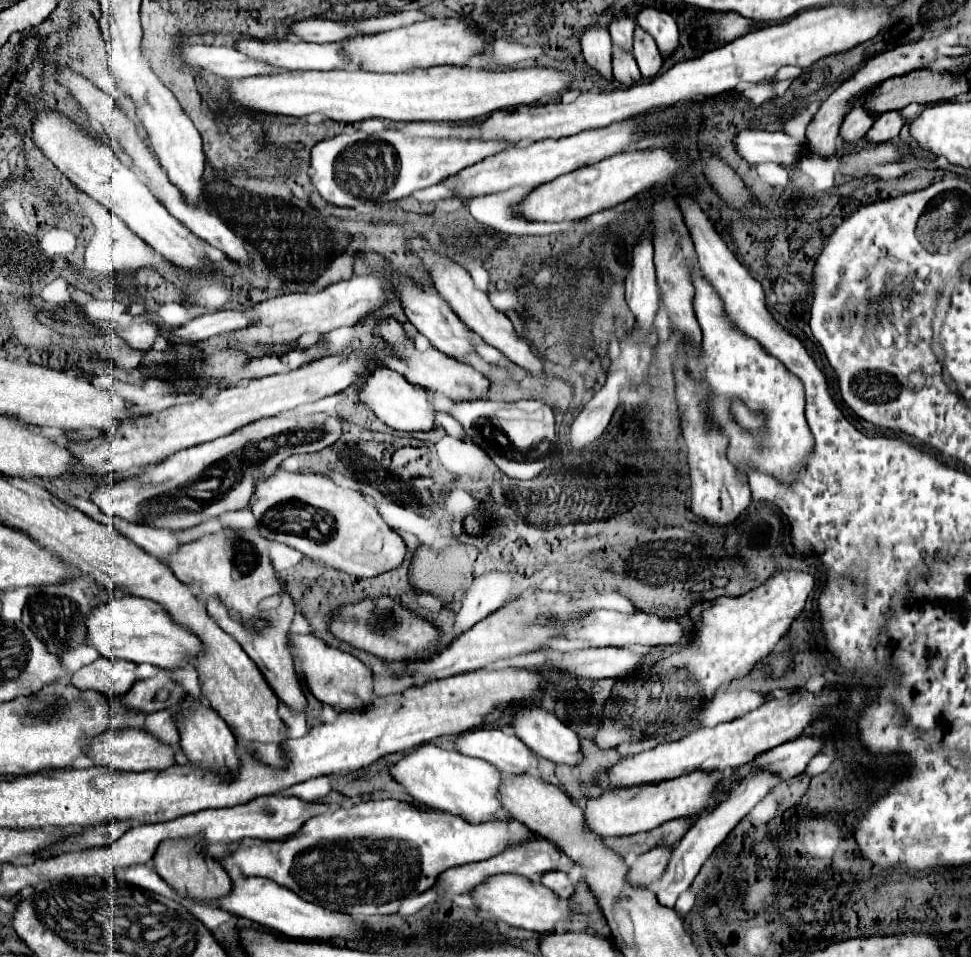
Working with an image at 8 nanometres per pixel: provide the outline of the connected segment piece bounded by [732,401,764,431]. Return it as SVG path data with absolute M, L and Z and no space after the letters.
M734 401L734 403L732 403L732 413L734 413L734 417L738 419L738 423L744 425L746 429L750 429L750 431L760 429L760 425L764 423L762 415L756 415L756 413L752 413L750 409L746 409L746 405L744 405L742 401Z

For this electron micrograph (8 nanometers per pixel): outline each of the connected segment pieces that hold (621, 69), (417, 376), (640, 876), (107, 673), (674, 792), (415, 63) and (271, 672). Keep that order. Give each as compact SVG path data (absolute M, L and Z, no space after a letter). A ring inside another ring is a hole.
M614 47L612 53L612 67L614 67L614 79L620 85L628 85L628 83L638 83L642 81L642 75L638 71L636 59L632 57L630 51L624 51L620 47Z
M382 319L378 325L376 325L376 335L382 337L382 341L394 351L394 355L408 365L408 379L412 383L418 383L422 387L430 387L430 389L436 389L440 393L444 393L448 399L452 401L466 401L466 399L472 399L472 397L484 397L490 383L488 379L478 373L474 367L470 367L468 363L462 363L458 359L452 359L448 355L444 355L442 351L434 349L434 347L428 347L426 351L418 351L414 347L414 341L406 337L402 325L396 321L396 319Z
M656 847L640 855L638 861L630 865L628 879L632 879L632 883L640 883L642 887L650 887L652 881L664 873L670 853L672 853L672 847Z
M96 659L92 665L82 667L70 679L72 687L86 691L100 691L104 695L124 695L134 683L134 663Z
M694 771L692 775L682 775L658 785L638 785L638 787L618 787L604 791L600 797L588 799L584 807L584 819L588 829L594 835L612 837L612 835L634 835L650 831L676 817L692 817L702 811L712 811L722 799L714 797L718 781L710 779L710 773Z
M436 17L436 19L426 19L418 21L406 27L374 33L374 35L358 35L356 39L346 39L344 43L344 53L348 55L348 61L358 65L364 71L378 71L378 73L398 73L398 71L408 71L416 67L434 67L434 65L460 65L462 61L468 61L474 55L480 55L484 51L484 35L478 33L476 29L470 29L466 23L452 19L452 17Z
M224 527L218 529L216 533L200 537L198 541L180 545L176 551L172 551L168 563L180 581L200 585L210 617L214 617L218 625L242 645L242 649L248 653L248 657L256 663L256 667L268 681L268 685L274 689L276 697L282 699L292 709L304 713L306 697L302 693L298 675L294 671L294 661L288 649L288 629L296 613L296 607L274 573L268 555L268 543L254 535L252 531ZM274 595L280 597L280 605L276 609L260 611L258 603ZM254 619L266 621L266 627L262 631L252 629L250 623Z

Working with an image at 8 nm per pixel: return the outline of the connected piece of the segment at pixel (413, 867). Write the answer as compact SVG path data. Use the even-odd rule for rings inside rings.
M384 799L384 801L362 801L350 809L336 809L326 811L318 817L312 817L298 833L290 835L282 841L256 841L244 839L240 849L222 861L222 867L228 871L236 865L244 875L252 877L266 877L274 883L288 887L304 901L312 901L316 905L344 911L352 905L372 903L382 905L388 901L396 901L410 895L420 895L430 889L440 871L448 871L452 867L464 863L484 861L492 855L498 855L504 847L512 847L512 843L524 843L524 839L536 839L540 835L530 833L524 825L516 819L510 823L468 823L458 815L448 815L442 811L420 811L412 803Z

